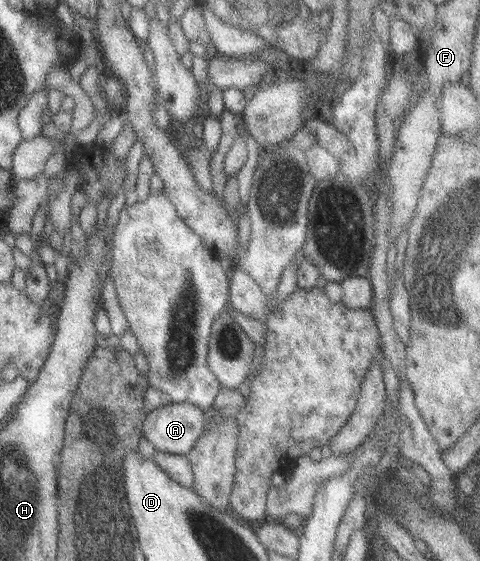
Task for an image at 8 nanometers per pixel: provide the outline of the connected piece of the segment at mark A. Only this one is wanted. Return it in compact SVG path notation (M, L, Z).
M164 402L147 412L141 425L140 434L157 451L175 455L186 455L204 429L204 410L185 403Z

